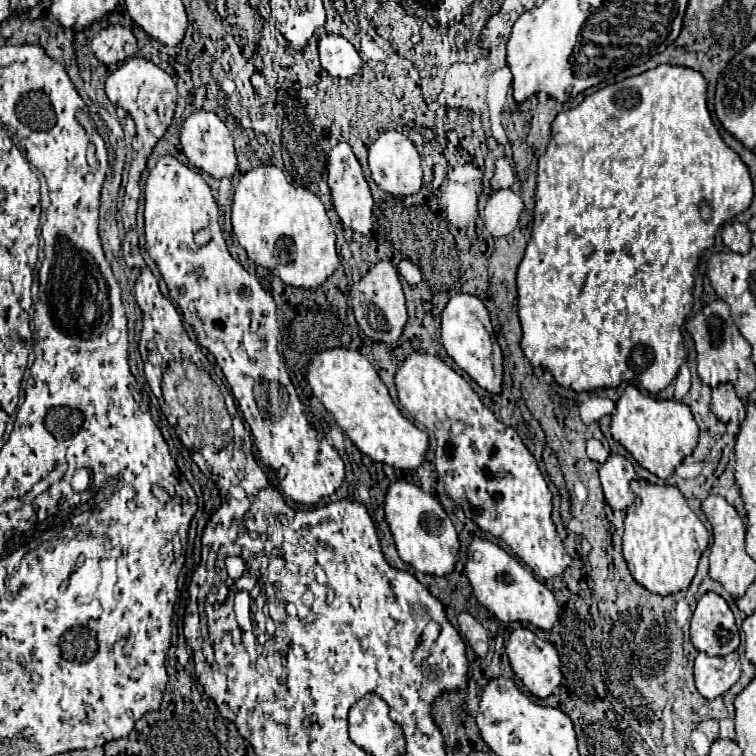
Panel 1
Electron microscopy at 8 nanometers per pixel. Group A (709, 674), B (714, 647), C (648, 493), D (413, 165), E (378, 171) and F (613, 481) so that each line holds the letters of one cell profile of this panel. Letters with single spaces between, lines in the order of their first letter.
A
B
C
D E
F

